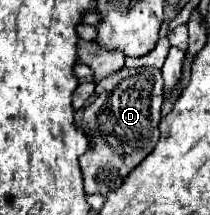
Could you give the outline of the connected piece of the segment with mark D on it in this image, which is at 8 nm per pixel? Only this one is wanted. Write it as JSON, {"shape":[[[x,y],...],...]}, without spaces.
{"shape":[[[122,68],[120,72],[104,78],[96,86],[104,86],[104,90],[90,96],[92,104],[84,106],[80,112],[80,126],[84,128],[90,148],[80,156],[80,168],[84,176],[84,192],[86,194],[102,194],[106,196],[112,190],[118,190],[124,178],[154,150],[158,142],[158,122],[162,110],[162,74],[158,68]]]}

